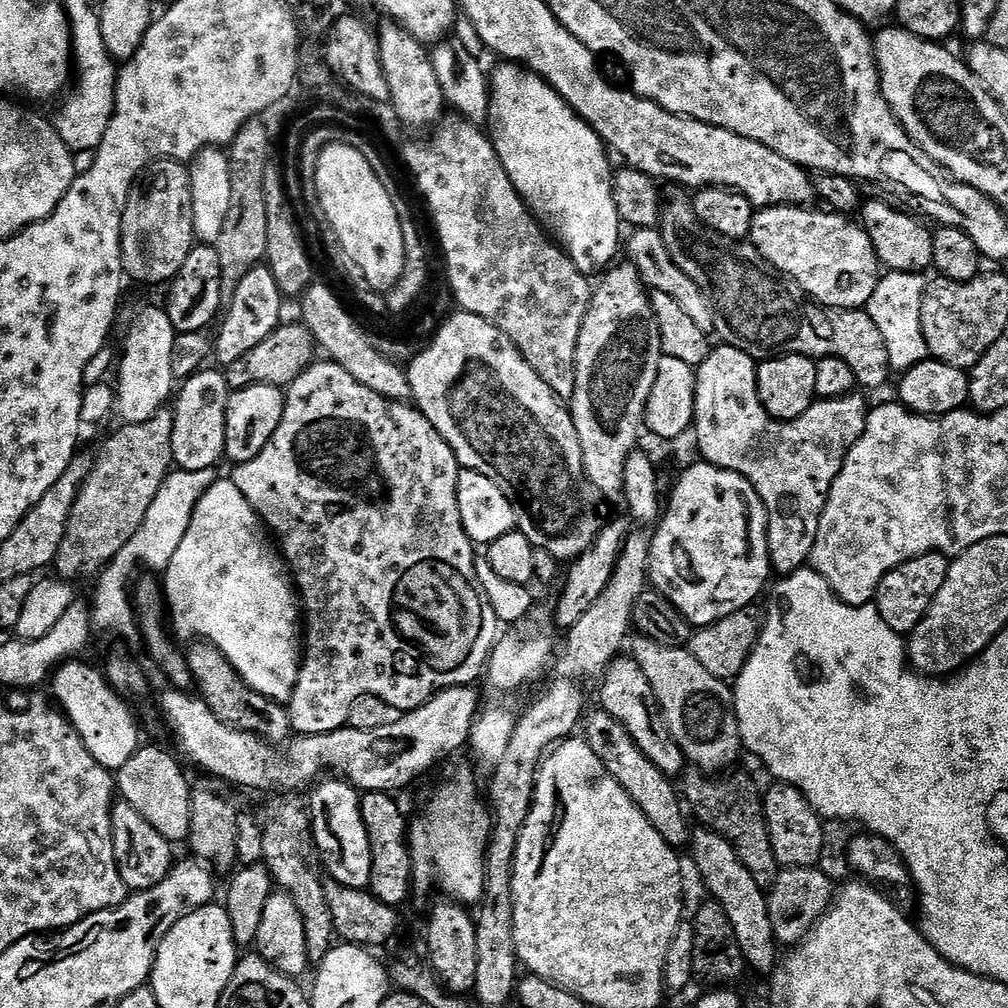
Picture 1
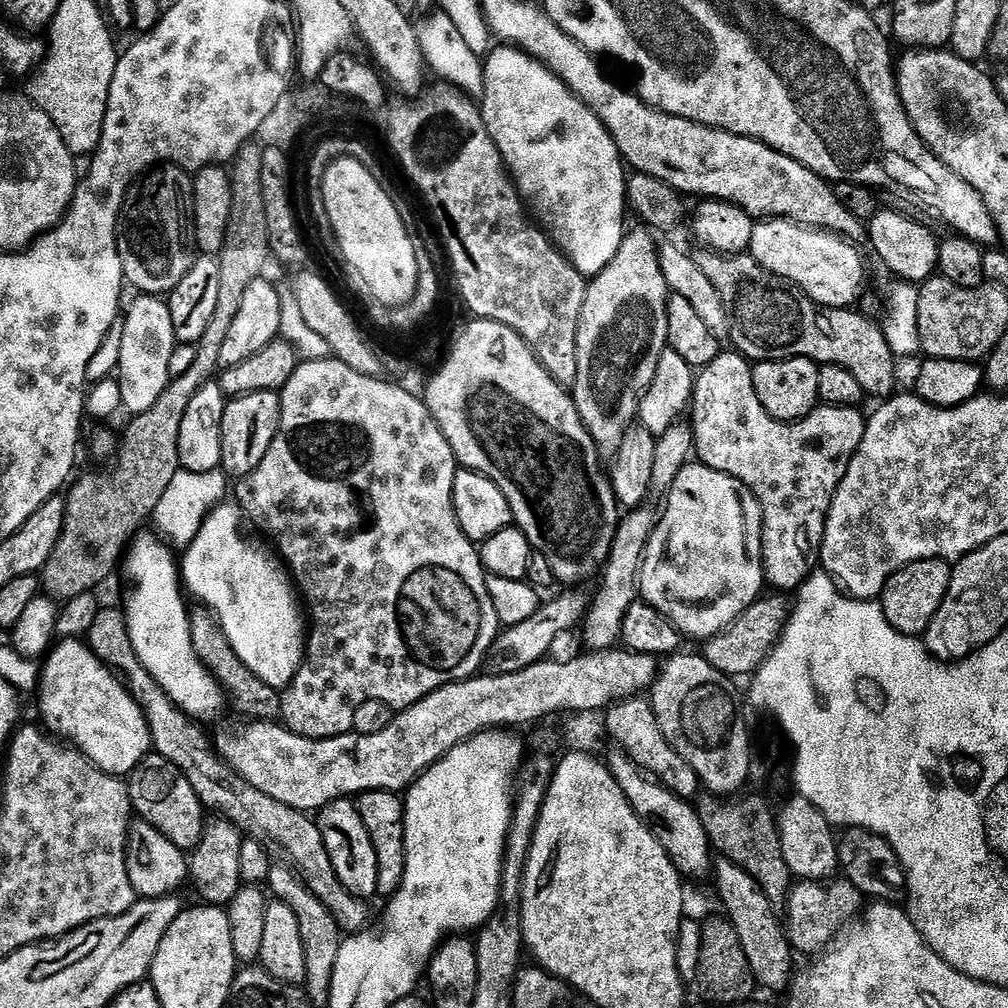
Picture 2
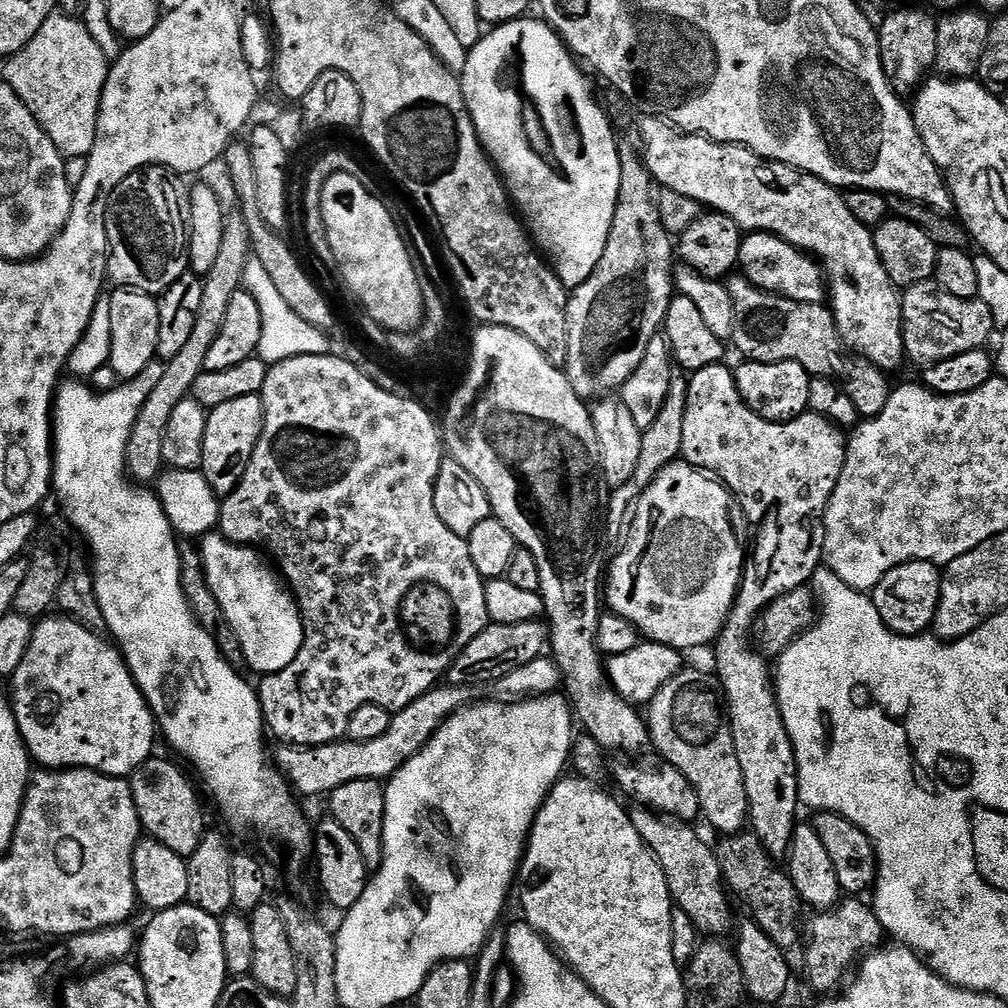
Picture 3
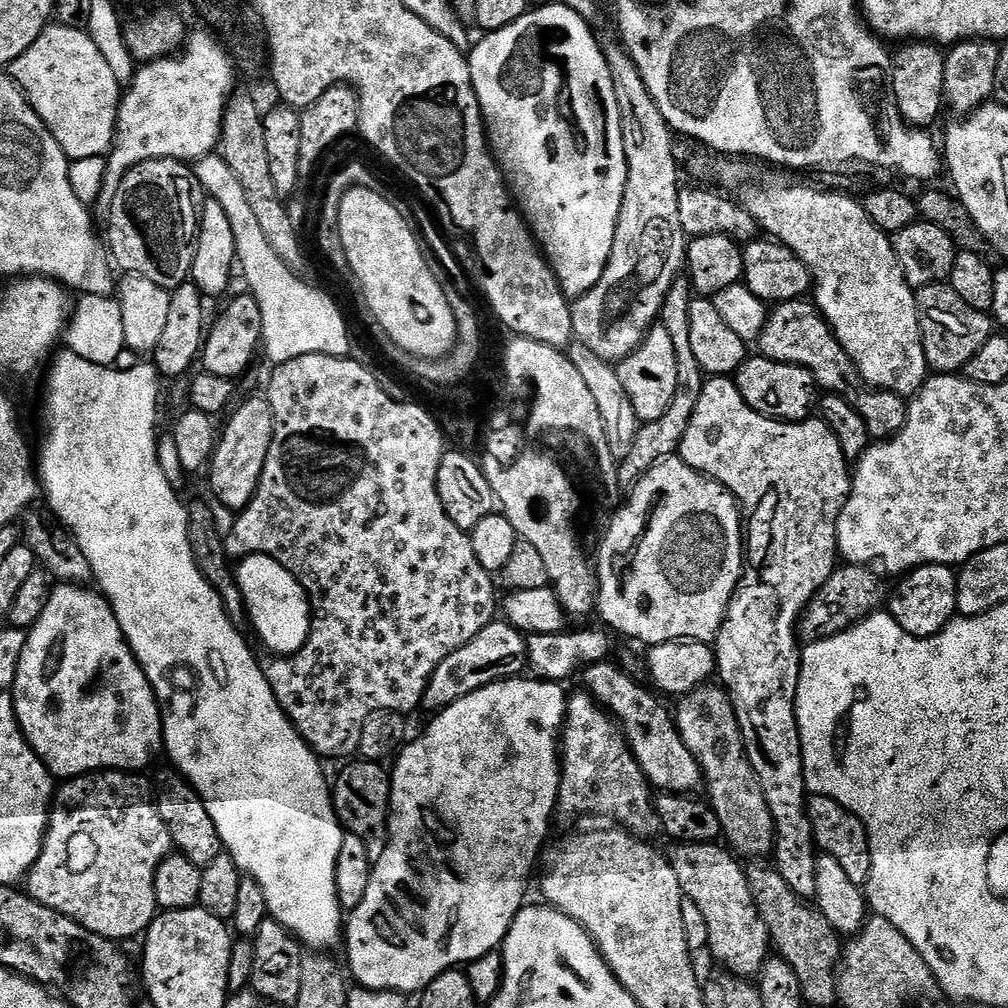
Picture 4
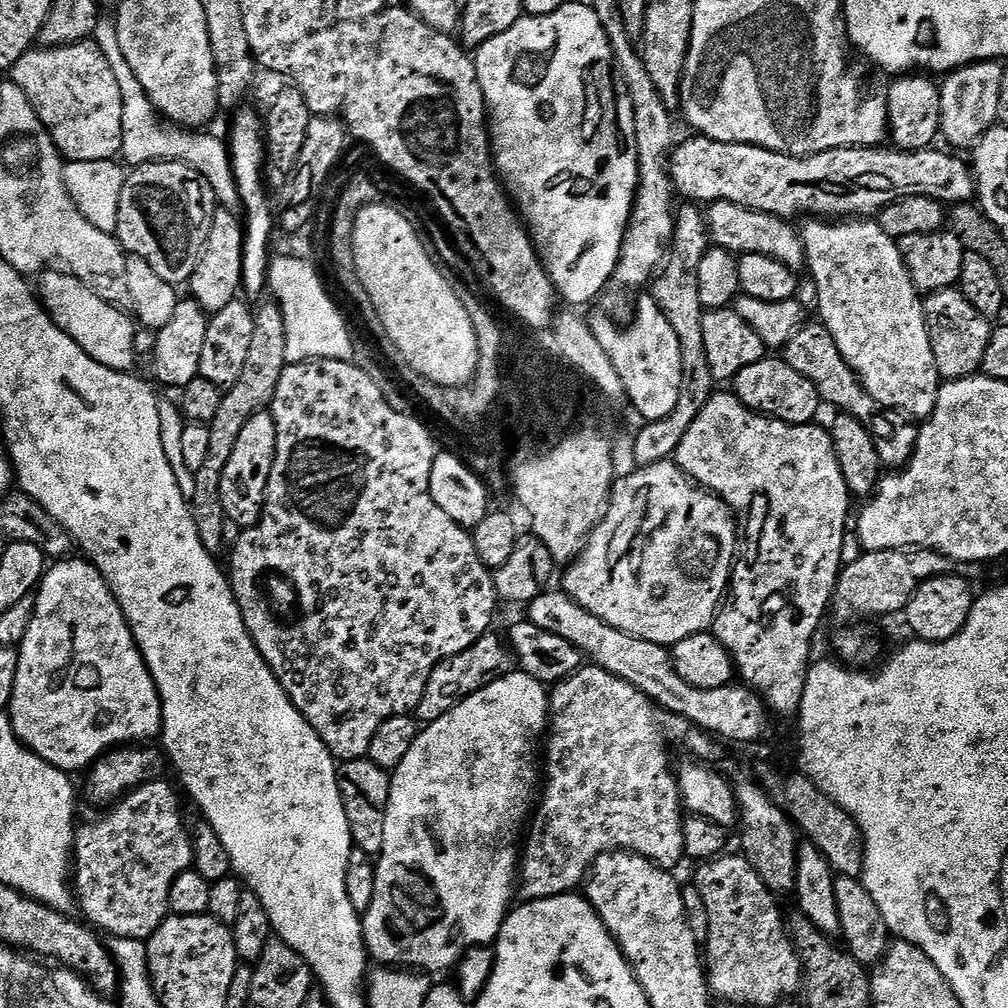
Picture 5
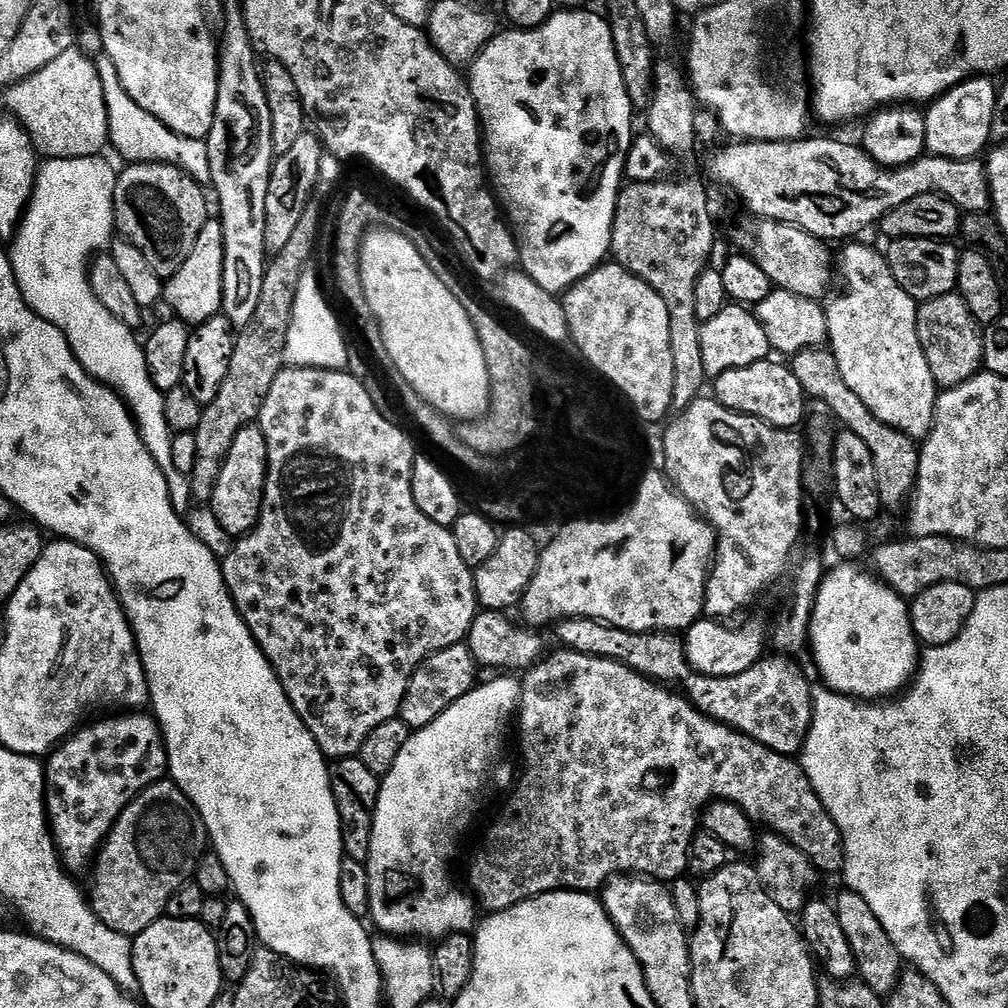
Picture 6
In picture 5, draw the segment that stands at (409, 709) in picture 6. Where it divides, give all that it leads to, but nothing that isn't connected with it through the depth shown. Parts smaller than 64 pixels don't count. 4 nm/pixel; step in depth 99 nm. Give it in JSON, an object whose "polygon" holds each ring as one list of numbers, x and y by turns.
{"polygon":[[492,635,481,636,466,650,443,660,429,674,428,681,420,695,420,701,416,703,414,709,414,716,417,721,431,722,442,718,456,704,459,704,468,696,472,696,485,684,492,680,499,680,501,676,513,671,514,660,506,647,505,641,501,637,499,640,498,637]]}

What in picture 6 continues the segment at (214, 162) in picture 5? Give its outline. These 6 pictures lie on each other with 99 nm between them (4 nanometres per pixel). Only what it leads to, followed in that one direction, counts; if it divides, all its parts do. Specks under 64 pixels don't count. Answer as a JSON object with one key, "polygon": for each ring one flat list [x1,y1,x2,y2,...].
{"polygon":[[99,53,95,57,96,69,103,82,103,96,106,98,108,136,111,147,126,160,127,163,160,162,162,164,174,164,183,169,189,176,197,178,208,170,210,152,204,140,190,139,180,136,170,130,158,118,144,110,132,98,122,86,118,72,108,55]]}

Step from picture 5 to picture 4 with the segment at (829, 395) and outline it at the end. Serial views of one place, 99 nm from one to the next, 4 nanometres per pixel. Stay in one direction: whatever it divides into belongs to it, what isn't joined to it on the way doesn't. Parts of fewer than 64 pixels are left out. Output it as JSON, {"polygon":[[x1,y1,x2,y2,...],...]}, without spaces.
{"polygon":[[801,298,775,305,769,311,767,322,764,323,758,347,759,355,774,362,797,364,799,368,811,372,817,385,825,393,846,398,846,402,850,402,850,406,865,420,869,437,873,441,890,440,902,430,908,417,905,397,893,392,879,391,860,377,856,363,850,358,850,354,846,354,846,350,838,342,831,326,821,316,815,303]]}

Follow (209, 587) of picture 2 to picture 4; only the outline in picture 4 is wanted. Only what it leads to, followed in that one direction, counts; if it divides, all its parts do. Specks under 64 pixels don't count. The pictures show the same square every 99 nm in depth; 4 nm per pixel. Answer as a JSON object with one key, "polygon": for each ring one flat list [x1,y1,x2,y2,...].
{"polygon":[[246,556,239,561,240,565,235,565,234,575,236,585,240,587,240,593,244,599,244,609,248,612,248,624,250,628,260,635,260,640,269,648,269,653,276,656,293,656,295,652,300,652,304,643,308,641,310,626,312,625,312,607,308,604,308,595,302,590,298,578,269,556]]}

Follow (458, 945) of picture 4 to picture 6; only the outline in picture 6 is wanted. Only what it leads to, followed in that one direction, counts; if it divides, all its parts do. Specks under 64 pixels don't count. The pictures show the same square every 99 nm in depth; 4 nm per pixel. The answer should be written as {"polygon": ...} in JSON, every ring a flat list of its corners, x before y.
{"polygon":[[500,674,497,680,488,680,477,683,462,698,458,698,458,702,451,704,444,713,438,718,434,718,434,722,430,722,424,728,417,728,409,735,406,746,402,746,402,754,398,754,398,758,394,758,394,766,390,766,388,773,382,777,380,781,380,793,376,799,376,807,371,813,372,816,372,848,376,851,376,860,380,864,367,865,368,877,370,878,370,920,373,920,378,927,381,928,383,935,388,938,419,938,421,941,431,942,439,941,445,936,452,935,453,932,471,933,478,924,478,904,475,899,463,887,452,888,452,872,444,864,432,864,436,860,436,848,444,848,444,852,448,856,452,856,456,852,456,843,460,840,460,835,467,830,472,824,472,819,476,816,476,811,480,808,480,795,484,792,484,776,488,776,500,764,500,755,504,752,504,739,508,736,508,723,513,723,514,717,517,715,520,707,520,690,521,681,516,680,515,675]]}

